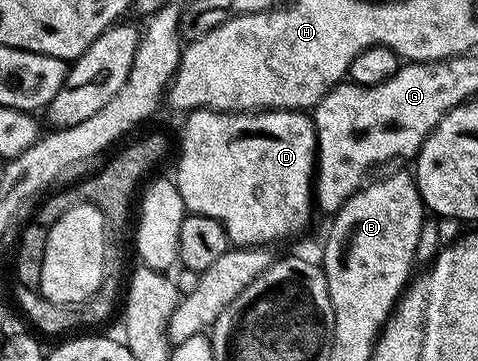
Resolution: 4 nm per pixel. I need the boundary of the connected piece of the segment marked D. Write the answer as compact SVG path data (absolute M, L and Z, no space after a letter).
M193 109L187 114L184 134L180 137L180 162L176 165L174 180L182 195L182 203L188 213L206 215L218 219L226 231L229 242L236 247L264 247L268 241L280 241L292 237L308 225L314 214L314 174L316 171L316 127L307 112L298 109L265 109L250 113L219 113L216 109Z

